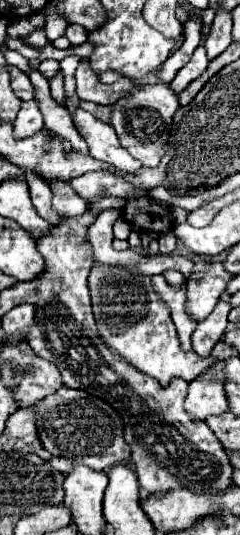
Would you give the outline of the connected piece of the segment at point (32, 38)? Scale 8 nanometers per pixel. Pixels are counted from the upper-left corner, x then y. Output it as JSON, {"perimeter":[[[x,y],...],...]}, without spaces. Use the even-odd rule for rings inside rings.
{"perimeter":[[[36,29],[36,31],[32,32],[24,39],[29,45],[32,43],[36,49],[44,49],[46,43],[48,43],[48,37],[46,37],[44,29]]]}

